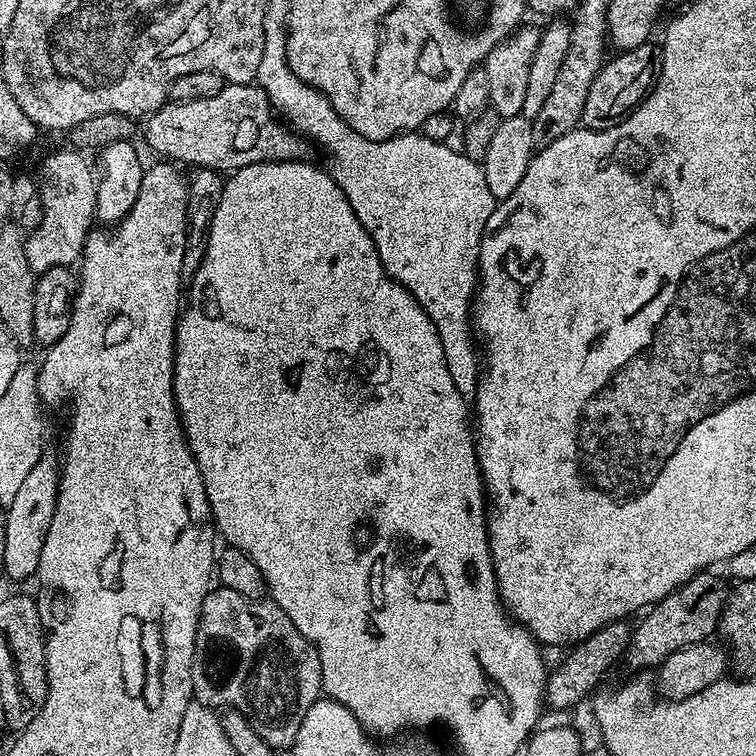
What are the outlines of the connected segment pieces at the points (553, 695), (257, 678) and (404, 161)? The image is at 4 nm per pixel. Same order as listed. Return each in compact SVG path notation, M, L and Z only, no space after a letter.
M615 620L602 626L592 636L587 636L571 649L572 656L568 656L555 669L548 673L548 681L544 687L544 703L551 708L572 708L589 699L601 687L600 679L607 668L621 663L622 657L628 649L632 637L633 625L628 620Z
M223 586L213 587L202 602L202 614L196 627L192 694L195 703L204 704L213 710L241 712L272 749L291 749L310 706L314 706L314 702L322 696L318 650L271 598L251 600L242 598L242 594L235 590Z
M269 7L266 18L264 19L264 45L262 46L262 63L258 66L258 74L256 80L261 88L268 96L268 101L272 104L273 109L278 110L279 115L295 131L299 132L301 137L307 138L313 145L325 144L328 152L332 155L332 165L330 171L332 177L338 182L338 186L346 194L346 198L350 202L350 206L354 210L354 214L358 214L358 222L362 222L362 226L366 230L366 234L370 234L370 238L374 242L374 246L378 250L378 258L382 262L382 266L388 272L393 280L397 280L402 287L407 290L413 298L420 303L422 310L426 310L426 314L434 322L434 326L438 330L438 338L442 338L442 350L446 354L446 370L450 370L450 378L454 378L454 386L458 386L458 390L466 398L472 398L476 395L476 385L482 371L482 360L478 355L478 344L474 339L474 328L470 323L470 309L474 304L474 293L478 288L478 273L480 270L480 240L483 238L486 229L489 227L492 214L496 210L498 201L494 198L494 194L490 194L490 186L488 185L489 173L483 172L481 165L470 157L465 156L463 151L456 152L448 142L431 140L423 134L416 132L405 132L402 136L392 136L389 140L367 140L362 138L362 134L358 134L344 121L341 116L336 113L334 106L330 106L330 102L318 90L314 90L314 86L310 86L306 82L302 82L302 78L298 78L298 74L294 74L290 70L286 54L286 12L283 7Z

